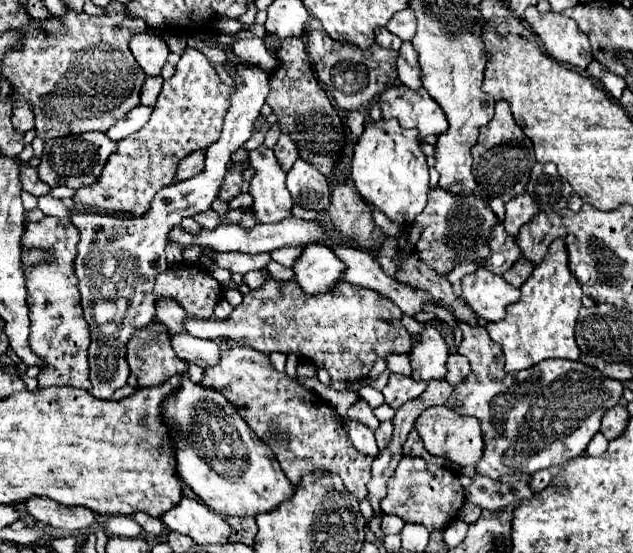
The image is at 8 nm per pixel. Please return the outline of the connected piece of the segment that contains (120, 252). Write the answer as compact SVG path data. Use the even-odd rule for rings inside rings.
M226 60L222 66L226 68L226 72L234 70L234 86L230 96L230 108L224 116L222 136L216 144L206 148L206 168L192 180L164 186L152 200L148 214L132 220L122 220L90 212L72 212L62 204L62 200L52 198L50 194L38 198L38 208L46 216L68 218L80 230L74 272L78 276L84 320L88 322L92 336L92 344L88 348L92 382L90 392L98 400L110 400L110 396L126 384L130 376L130 368L126 362L126 344L136 330L146 328L154 320L152 290L156 276L164 272L164 268L168 268L164 248L172 224L178 224L182 218L196 216L208 210L214 198L218 198L230 154L252 136L254 122L260 116L260 108L264 106L270 92L270 74L262 66L248 66L232 60Z

